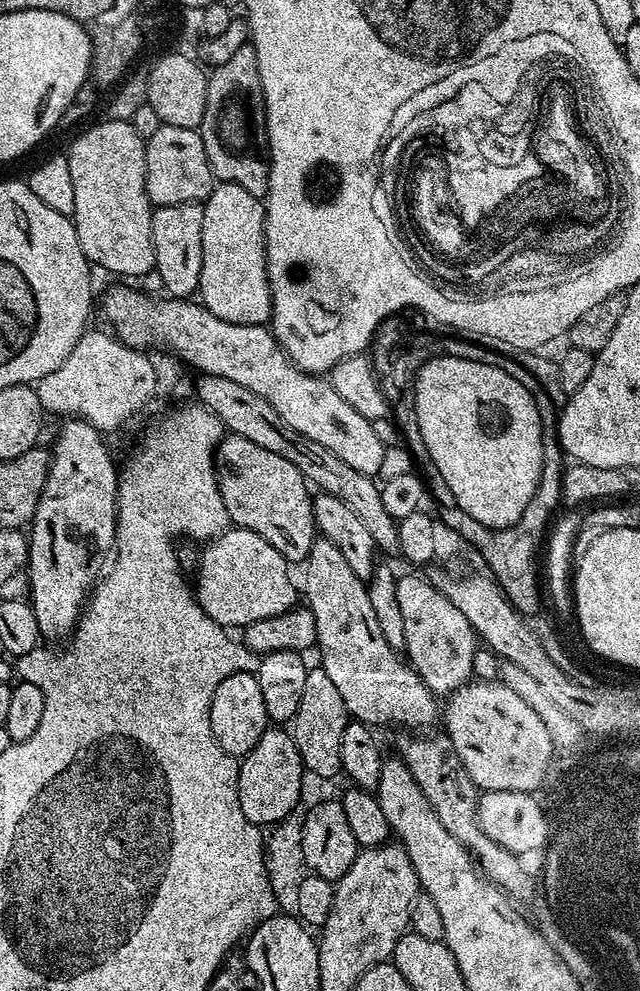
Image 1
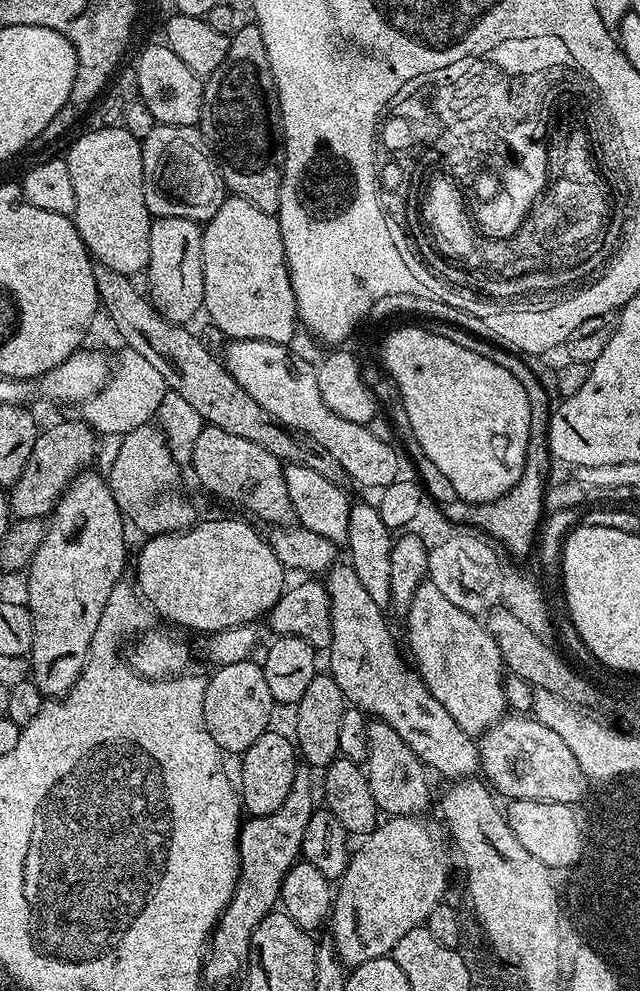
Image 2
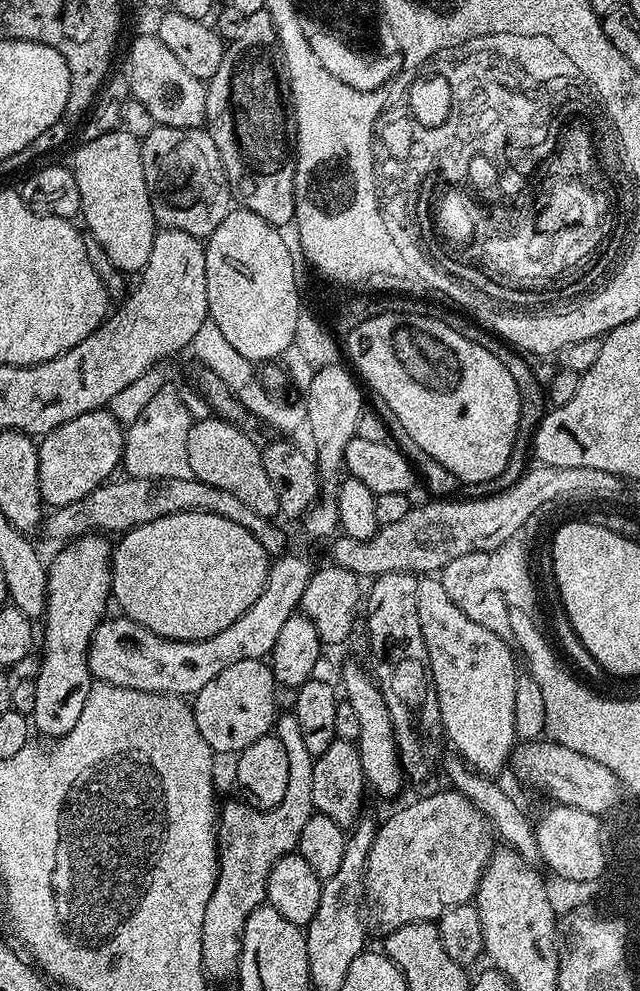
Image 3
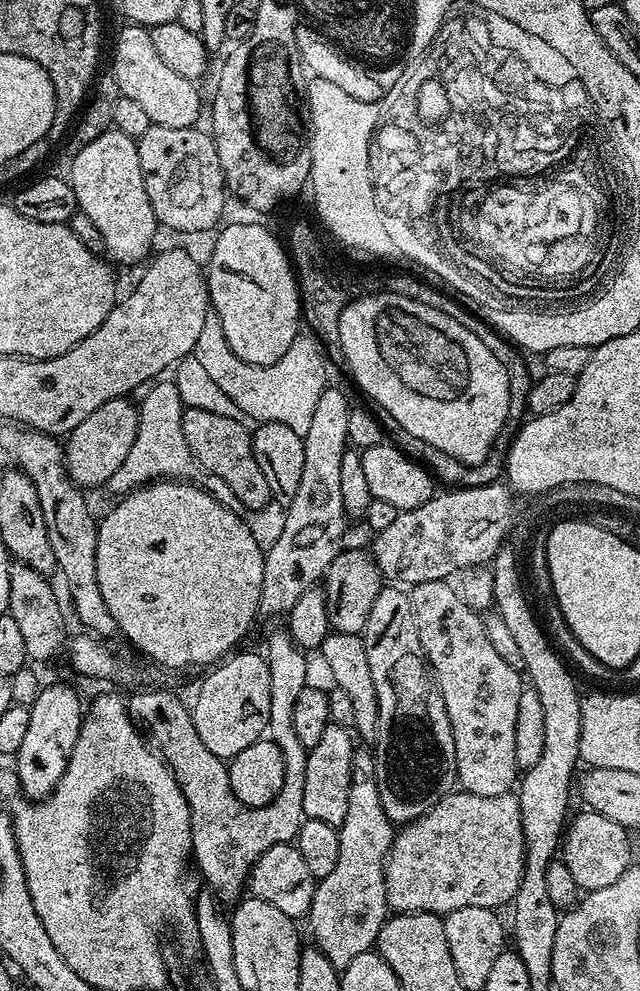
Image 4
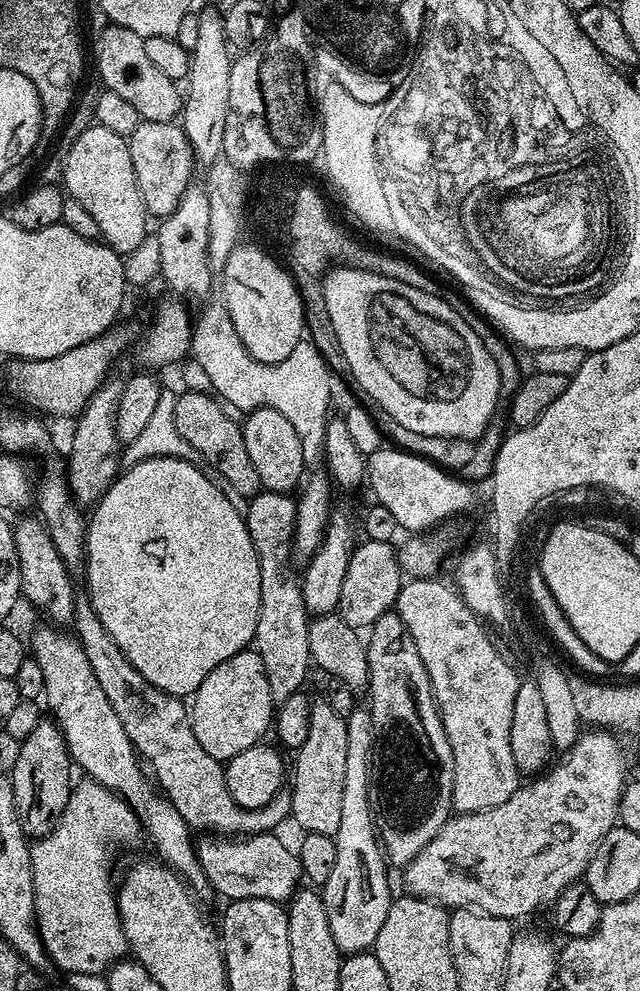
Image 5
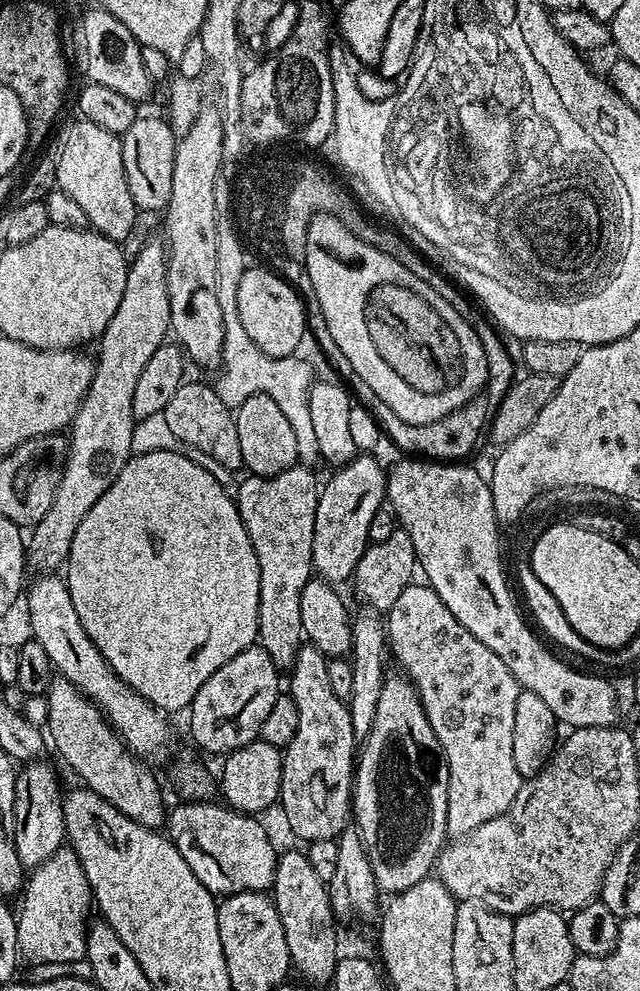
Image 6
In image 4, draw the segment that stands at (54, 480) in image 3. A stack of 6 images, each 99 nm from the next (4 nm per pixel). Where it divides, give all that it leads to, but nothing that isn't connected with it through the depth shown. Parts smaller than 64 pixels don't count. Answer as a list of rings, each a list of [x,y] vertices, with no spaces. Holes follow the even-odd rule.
[[[119,396],[110,402],[102,402],[90,418],[78,422],[63,441],[64,465],[73,484],[81,489],[107,485],[110,474],[122,466],[130,446],[134,446],[134,434],[138,434],[139,407],[131,399]]]

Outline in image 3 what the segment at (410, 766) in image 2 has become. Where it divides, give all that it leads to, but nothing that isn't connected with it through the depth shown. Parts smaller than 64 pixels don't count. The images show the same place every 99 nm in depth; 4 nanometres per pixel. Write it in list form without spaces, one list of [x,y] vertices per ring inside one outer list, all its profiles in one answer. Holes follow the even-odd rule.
[[[348,664],[340,672],[340,684],[343,699],[354,706],[354,710],[358,710],[358,738],[354,743],[362,758],[365,785],[371,791],[373,788],[380,796],[398,795],[400,787],[406,784],[406,777],[400,769],[394,722],[390,722],[390,710],[386,710],[386,698],[382,698],[382,690],[376,684],[376,677],[365,665],[363,668],[360,664]]]

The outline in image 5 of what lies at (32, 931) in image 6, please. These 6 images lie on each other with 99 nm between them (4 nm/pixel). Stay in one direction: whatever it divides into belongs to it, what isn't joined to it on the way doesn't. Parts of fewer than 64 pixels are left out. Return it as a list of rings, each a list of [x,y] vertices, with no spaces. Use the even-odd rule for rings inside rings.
[[[84,778],[81,781],[68,795],[64,813],[60,815],[52,831],[39,837],[31,845],[36,923],[45,951],[58,967],[65,968],[68,972],[103,973],[129,951],[128,940],[120,925],[114,880],[112,884],[112,864],[108,861],[108,847],[111,844],[134,843],[136,839],[141,839],[142,829],[134,810],[126,800],[109,788],[103,788],[95,780]]]

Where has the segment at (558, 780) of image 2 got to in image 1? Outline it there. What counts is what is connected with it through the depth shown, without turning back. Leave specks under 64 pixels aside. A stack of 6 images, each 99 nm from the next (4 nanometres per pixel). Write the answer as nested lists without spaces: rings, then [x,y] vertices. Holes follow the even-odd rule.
[[[477,679],[447,697],[442,725],[451,751],[466,766],[466,774],[484,792],[510,790],[535,793],[544,784],[548,767],[554,764],[554,745],[542,718],[503,682]]]

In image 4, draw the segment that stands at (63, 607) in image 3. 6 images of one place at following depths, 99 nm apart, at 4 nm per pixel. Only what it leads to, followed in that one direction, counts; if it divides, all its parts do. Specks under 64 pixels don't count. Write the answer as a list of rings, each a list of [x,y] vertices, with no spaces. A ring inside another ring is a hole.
[[[52,684],[41,687],[38,698],[34,698],[30,714],[30,727],[26,730],[22,746],[18,746],[14,757],[14,771],[19,791],[27,799],[39,802],[46,799],[58,786],[68,765],[74,742],[80,737],[82,704],[80,696],[68,684]]]

